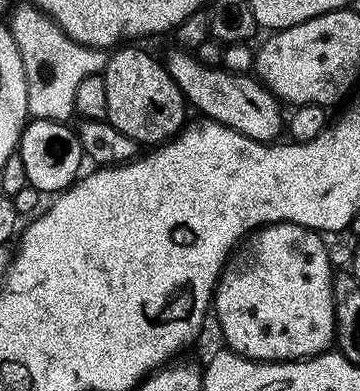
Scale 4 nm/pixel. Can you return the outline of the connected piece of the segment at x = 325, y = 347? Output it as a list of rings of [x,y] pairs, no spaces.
[[[279,221],[276,225],[262,225],[247,238],[248,250],[225,268],[214,294],[214,317],[220,324],[220,333],[229,350],[248,358],[249,361],[302,361],[306,357],[317,357],[320,353],[329,352],[336,335],[336,316],[334,315],[334,295],[332,294],[332,279],[334,268],[328,258],[328,249],[324,246],[325,238],[315,229],[307,229],[296,225],[293,221]]]

